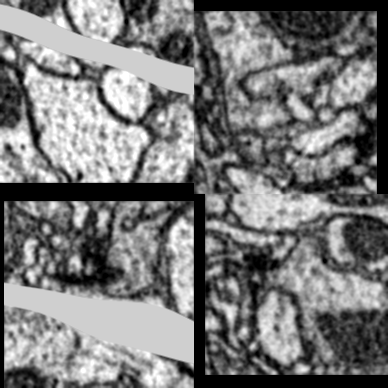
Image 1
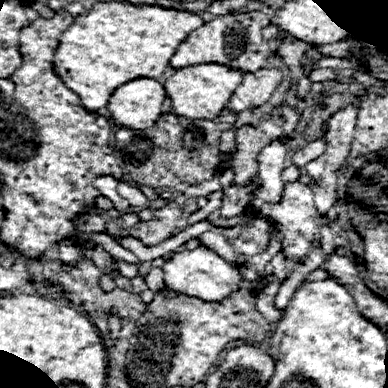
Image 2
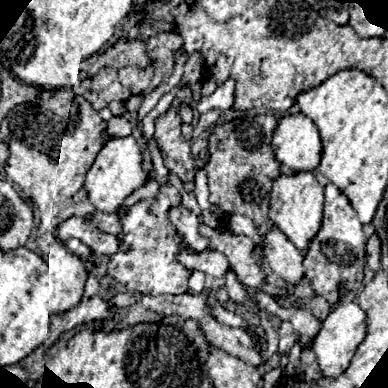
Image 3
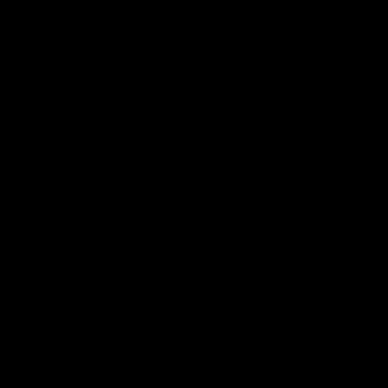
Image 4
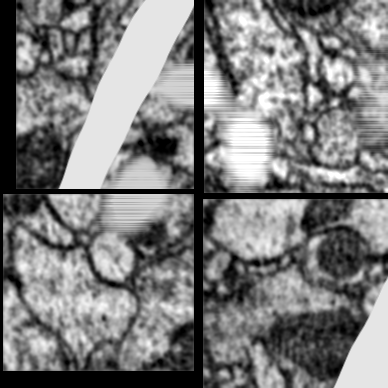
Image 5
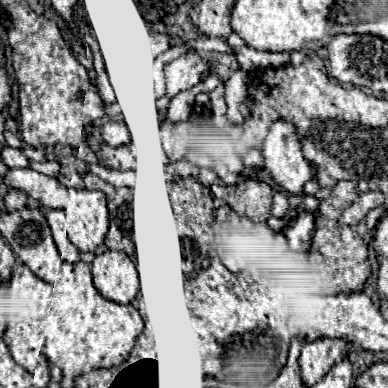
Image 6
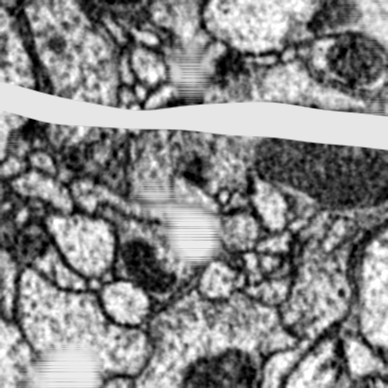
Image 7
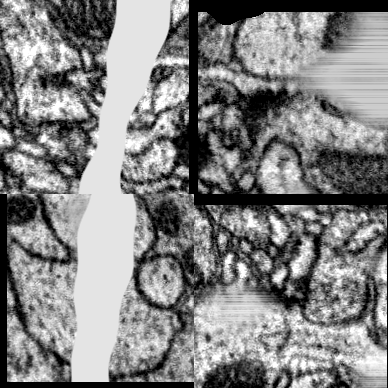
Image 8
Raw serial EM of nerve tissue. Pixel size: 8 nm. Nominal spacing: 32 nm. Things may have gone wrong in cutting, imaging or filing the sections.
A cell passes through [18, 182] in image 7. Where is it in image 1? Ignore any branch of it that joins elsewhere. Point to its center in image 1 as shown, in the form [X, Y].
[254, 186]

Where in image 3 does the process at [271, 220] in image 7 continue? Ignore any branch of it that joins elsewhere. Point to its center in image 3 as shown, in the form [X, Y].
[117, 172]

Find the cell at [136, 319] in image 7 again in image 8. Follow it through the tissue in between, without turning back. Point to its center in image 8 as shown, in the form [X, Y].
[162, 279]

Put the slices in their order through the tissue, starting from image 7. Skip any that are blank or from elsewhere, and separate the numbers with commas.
7, 5, 6, 8, 1, 2, 3

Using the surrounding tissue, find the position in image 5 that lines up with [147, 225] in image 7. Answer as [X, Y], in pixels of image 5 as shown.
[333, 187]

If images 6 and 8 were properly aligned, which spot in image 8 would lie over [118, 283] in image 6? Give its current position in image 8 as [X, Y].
[163, 288]

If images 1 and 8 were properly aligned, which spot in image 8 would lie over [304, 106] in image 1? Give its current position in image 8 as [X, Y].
[96, 102]

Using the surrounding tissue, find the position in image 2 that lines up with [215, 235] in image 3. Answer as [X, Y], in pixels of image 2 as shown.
[244, 164]

